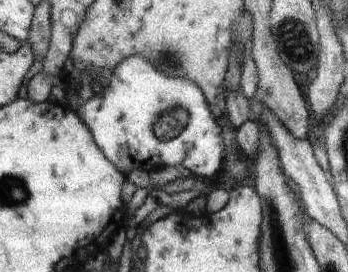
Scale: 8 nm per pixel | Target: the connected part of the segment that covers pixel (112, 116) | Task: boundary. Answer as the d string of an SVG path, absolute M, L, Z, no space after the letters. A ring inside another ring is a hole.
M131 55L125 61L121 61L112 71L112 81L107 87L103 86L103 91L99 95L94 94L89 101L80 101L80 107L77 109L78 116L83 123L91 131L91 135L99 149L105 154L105 157L119 171L126 176L133 169L145 169L149 172L157 167L171 165L173 167L185 167L189 169L192 175L198 178L208 178L214 176L225 164L225 147L222 128L217 123L215 117L211 115L211 109L207 105L207 99L203 95L203 91L199 89L199 85L195 81L191 81L189 77L179 79L171 77L163 71L159 71L154 63L147 61L141 55ZM177 107L186 108L189 114L189 122L180 133L179 137L174 137L169 141L159 141L153 133L153 125L155 121L165 113L165 111L173 111Z

